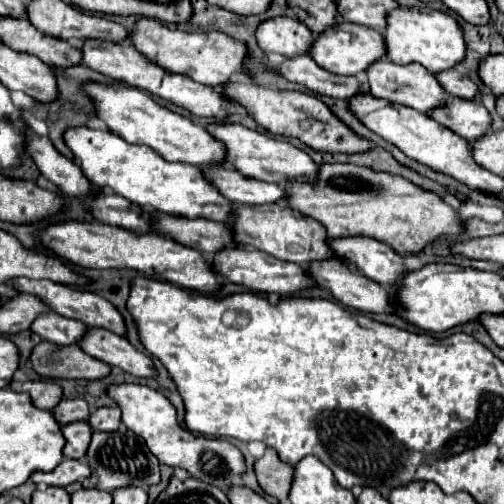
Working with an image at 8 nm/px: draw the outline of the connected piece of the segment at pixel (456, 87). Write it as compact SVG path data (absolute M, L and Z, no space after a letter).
M448 68L448 72L440 72L440 76L436 76L436 80L440 80L440 84L444 84L444 90L450 96L472 100L478 94L476 84L470 78L458 74L454 68Z

